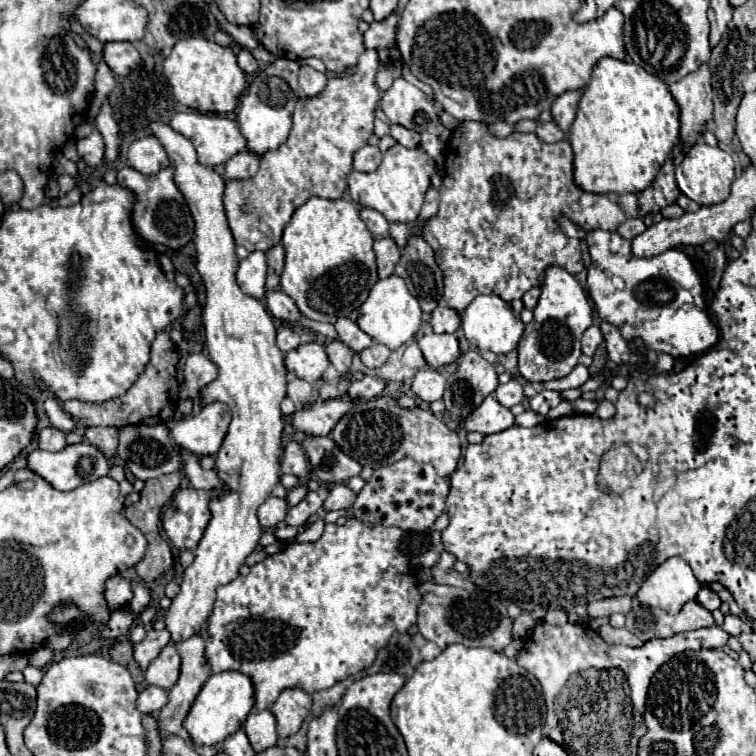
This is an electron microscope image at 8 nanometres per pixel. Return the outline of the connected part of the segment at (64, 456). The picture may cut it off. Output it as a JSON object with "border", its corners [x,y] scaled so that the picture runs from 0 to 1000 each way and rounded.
{"border":[[[107,585],[107,587],[89,587],[81,598],[62,598],[62,595],[44,595],[38,601],[38,619],[44,624],[49,624],[52,630],[57,630],[70,646],[75,648],[97,648],[107,640],[112,640],[112,624],[115,624],[115,638],[123,638],[134,630],[144,627],[144,611],[142,606],[118,585]]]}

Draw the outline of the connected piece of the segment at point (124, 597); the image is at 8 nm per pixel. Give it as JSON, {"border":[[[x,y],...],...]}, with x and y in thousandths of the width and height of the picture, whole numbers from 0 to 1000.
{"border":[[[160,759],[155,762],[147,762],[139,772],[139,791],[142,791],[142,799],[155,807],[160,802],[168,802],[176,791],[176,780],[173,780],[173,770],[168,765],[163,765]]]}

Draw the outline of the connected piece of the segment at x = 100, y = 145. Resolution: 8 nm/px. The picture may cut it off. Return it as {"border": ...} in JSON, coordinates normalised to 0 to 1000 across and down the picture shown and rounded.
{"border":[[[123,172],[120,180],[110,183],[102,188],[102,201],[104,201],[104,209],[120,220],[120,222],[128,222],[138,214],[139,190],[134,177],[128,172]]]}

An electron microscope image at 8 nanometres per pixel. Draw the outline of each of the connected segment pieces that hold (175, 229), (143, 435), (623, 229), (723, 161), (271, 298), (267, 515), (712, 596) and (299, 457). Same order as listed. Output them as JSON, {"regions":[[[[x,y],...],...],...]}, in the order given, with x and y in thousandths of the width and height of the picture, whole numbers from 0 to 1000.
{"regions":[[[[229,220],[216,222],[205,233],[192,233],[184,230],[176,222],[160,222],[155,228],[155,243],[173,251],[179,259],[179,272],[176,272],[176,299],[184,312],[189,312],[197,320],[213,320],[229,331],[242,328],[255,317],[255,288],[253,280],[245,270],[242,257],[229,241]]],[[[221,561],[163,563],[163,566],[155,566],[155,577],[157,577],[157,587],[155,587],[157,606],[165,614],[171,614],[171,622],[179,627],[179,632],[197,635],[197,632],[208,632],[208,630],[239,622],[239,603],[224,579]]],[[[829,288],[829,291],[819,299],[816,307],[819,307],[824,315],[837,317],[837,315],[845,312],[851,304],[853,304],[853,302],[851,302],[851,291],[848,291],[848,288]]],[[[925,185],[909,201],[909,209],[903,209],[903,214],[893,225],[893,237],[901,255],[919,265],[922,270],[951,270],[962,265],[970,235],[972,235],[972,214],[967,204],[948,193],[935,193],[930,185]]],[[[356,384],[351,399],[353,399],[356,413],[358,413],[364,421],[377,423],[377,426],[382,426],[382,429],[390,429],[390,426],[396,423],[396,418],[398,418],[393,402],[390,402],[377,386],[372,386],[372,384]]],[[[356,656],[340,675],[340,683],[343,683],[343,693],[348,698],[364,698],[369,690],[377,688],[380,683],[380,664],[374,659],[364,659],[364,656]]],[[[930,775],[930,778],[925,780],[925,786],[922,786],[922,796],[925,796],[930,804],[935,804],[938,810],[943,810],[943,807],[948,807],[948,804],[954,802],[951,788],[948,788],[946,783],[940,783],[935,775]]],[[[382,585],[377,590],[374,606],[372,606],[372,624],[374,627],[390,627],[393,632],[401,632],[401,630],[406,630],[406,622],[409,622],[409,611],[403,606],[398,587]]]]}

